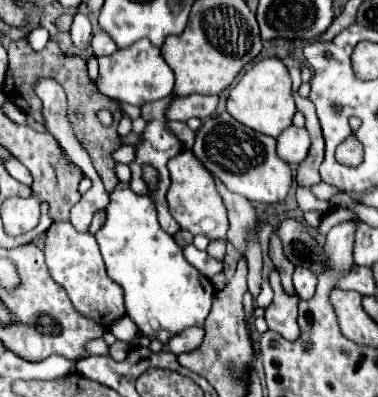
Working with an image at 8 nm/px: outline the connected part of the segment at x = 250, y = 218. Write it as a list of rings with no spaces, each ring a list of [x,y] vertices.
[[[216,178],[216,186],[218,192],[226,204],[228,210],[228,220],[230,220],[230,230],[228,230],[228,242],[236,246],[236,250],[244,256],[244,248],[246,248],[246,232],[256,224],[256,214],[254,214],[254,206],[250,204],[250,200],[246,200],[240,194],[228,192],[226,186]]]

